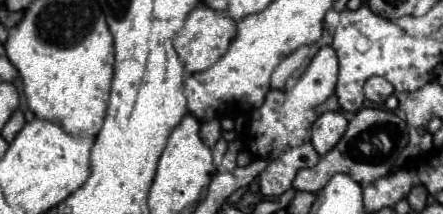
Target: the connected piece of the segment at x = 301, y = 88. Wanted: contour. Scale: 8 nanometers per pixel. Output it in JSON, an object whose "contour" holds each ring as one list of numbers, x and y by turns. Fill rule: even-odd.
{"contour":[[322,47,298,83,290,89,290,105,312,109,326,101,336,87,338,59,332,47]]}

